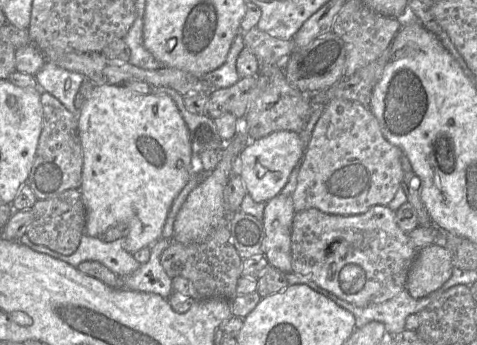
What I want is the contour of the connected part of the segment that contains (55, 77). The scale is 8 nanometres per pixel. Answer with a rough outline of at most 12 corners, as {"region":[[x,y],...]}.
{"region":[[46,60],[35,78],[76,116],[86,77]]}

